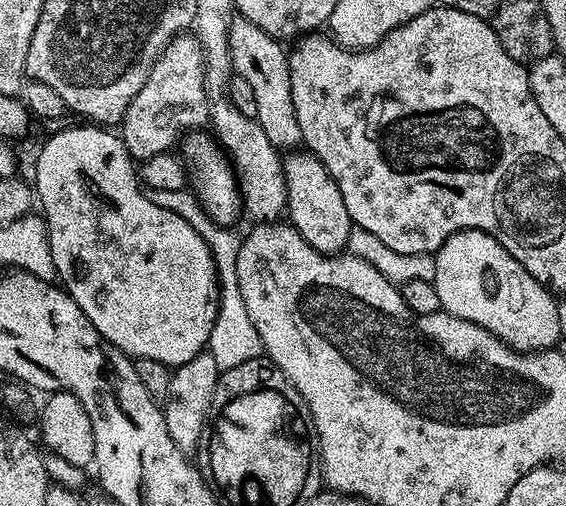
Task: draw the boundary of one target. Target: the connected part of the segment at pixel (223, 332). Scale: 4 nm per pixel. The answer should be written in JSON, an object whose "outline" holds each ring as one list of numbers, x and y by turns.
{"outline":[[146,187,144,194,147,200,152,201,159,208,166,208,177,216,181,216,187,223,191,224,194,231,205,240,206,246,210,248,214,258,215,270,218,272,218,316,215,317,213,330,207,345,207,352,213,356,219,370,222,372,229,368,235,368,247,360,260,357,262,346,257,330,245,309,242,299,241,288,237,280,237,252,240,251,242,237,232,227,217,225,215,221,204,211,194,191,190,189,179,190,155,190]]}

